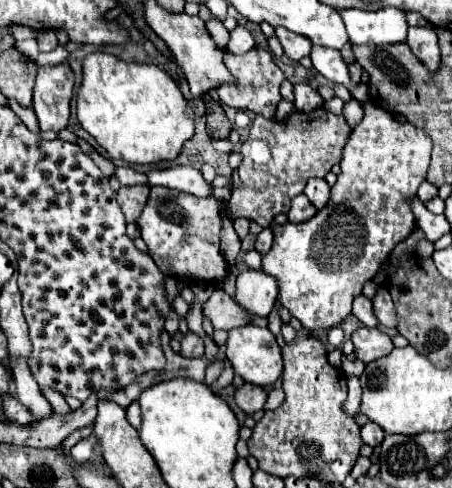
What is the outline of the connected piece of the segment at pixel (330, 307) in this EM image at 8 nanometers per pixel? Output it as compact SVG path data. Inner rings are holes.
M367 103L363 121L351 131L349 141L343 147L341 173L331 187L331 199L327 207L317 211L305 223L273 225L273 247L263 255L263 271L273 275L279 283L279 301L297 317L305 329L321 331L343 323L349 315L349 307L367 281L371 281L389 259L397 243L407 239L415 229L415 215L411 201L417 195L417 187L425 181L431 155L431 139L425 131L411 123L399 123L391 113Z

